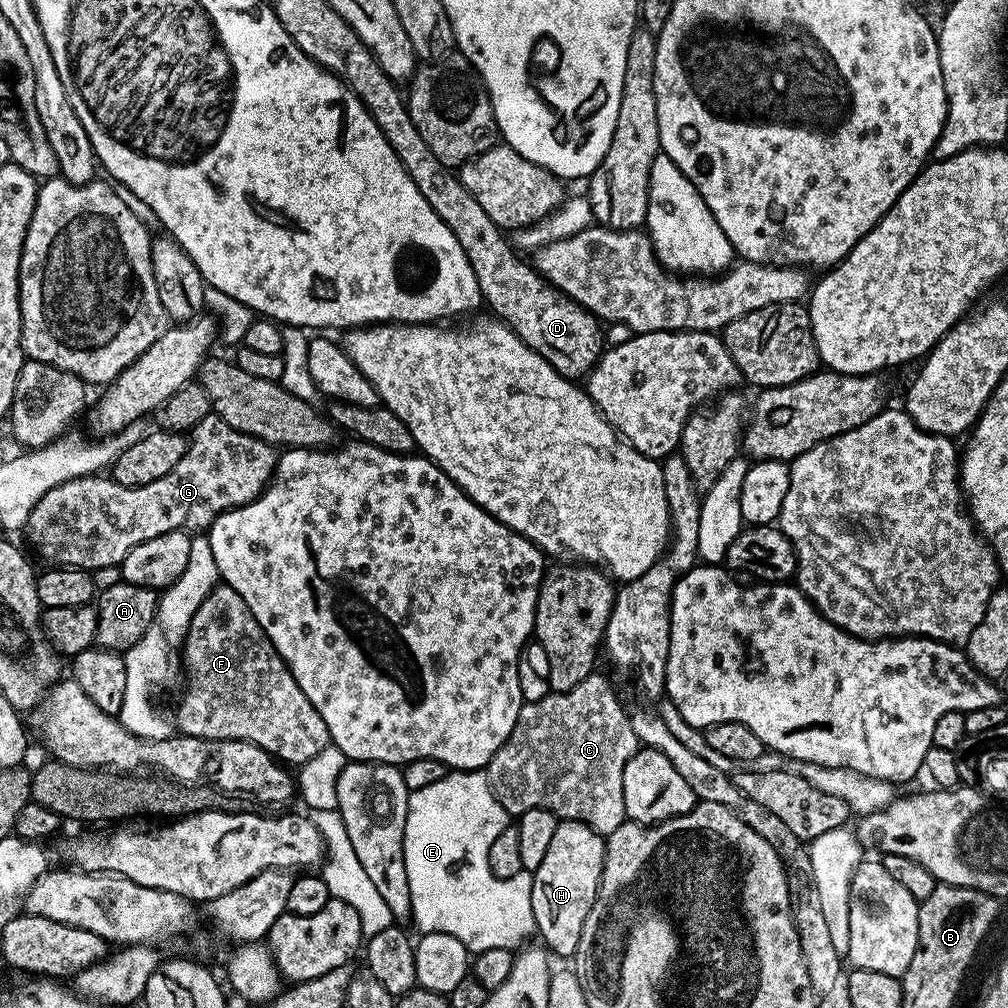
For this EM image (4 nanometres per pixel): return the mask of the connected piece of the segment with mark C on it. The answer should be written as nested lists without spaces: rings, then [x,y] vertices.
[[[593,674],[587,676],[582,682],[578,682],[578,686],[574,686],[574,690],[566,690],[565,692],[551,691],[546,698],[529,700],[522,705],[518,714],[518,722],[514,722],[514,730],[510,730],[510,738],[506,738],[506,742],[496,751],[494,758],[490,758],[486,769],[488,785],[494,794],[494,798],[503,806],[509,817],[519,818],[526,810],[541,808],[542,810],[550,810],[560,820],[582,822],[594,829],[599,836],[607,838],[611,832],[618,830],[618,826],[622,826],[626,822],[626,802],[624,801],[624,791],[622,790],[622,774],[626,770],[626,762],[630,762],[630,758],[640,747],[641,742],[634,734],[634,726],[630,726],[629,713],[627,711],[624,712],[619,698],[612,693],[607,682],[599,674]]]

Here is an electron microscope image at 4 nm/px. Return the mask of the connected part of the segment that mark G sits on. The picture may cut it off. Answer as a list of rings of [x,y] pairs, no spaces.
[[[210,414],[194,426],[188,440],[188,449],[182,458],[178,458],[178,466],[170,470],[158,482],[150,482],[146,486],[127,488],[115,484],[107,475],[97,474],[83,476],[62,482],[62,486],[54,486],[47,494],[38,498],[38,506],[30,510],[26,535],[32,548],[52,566],[67,566],[97,570],[96,568],[115,569],[132,552],[134,546],[155,542],[158,534],[167,532],[186,532],[200,534],[212,527],[212,523],[224,512],[232,508],[241,508],[260,497],[268,486],[276,471],[278,452],[265,440],[254,438],[250,434],[242,434],[215,414]]]

